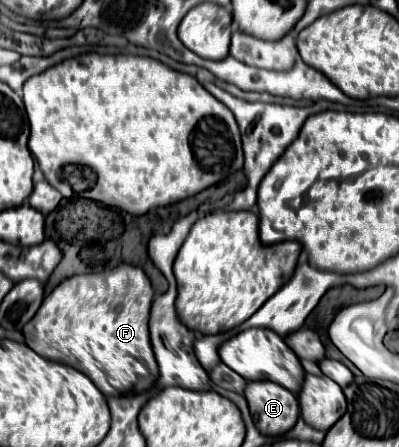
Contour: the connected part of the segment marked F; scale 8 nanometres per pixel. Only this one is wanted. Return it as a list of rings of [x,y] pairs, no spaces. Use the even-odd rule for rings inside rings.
[[[129,264],[107,272],[71,276],[43,300],[41,310],[27,322],[23,328],[25,344],[45,360],[83,372],[105,396],[145,392],[159,376],[147,326],[151,302],[151,282],[147,286],[143,270]]]

